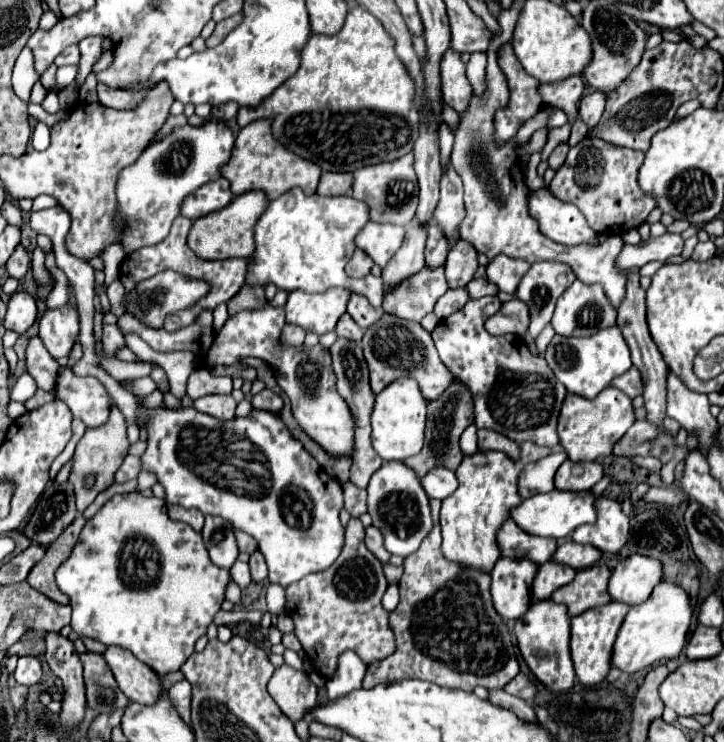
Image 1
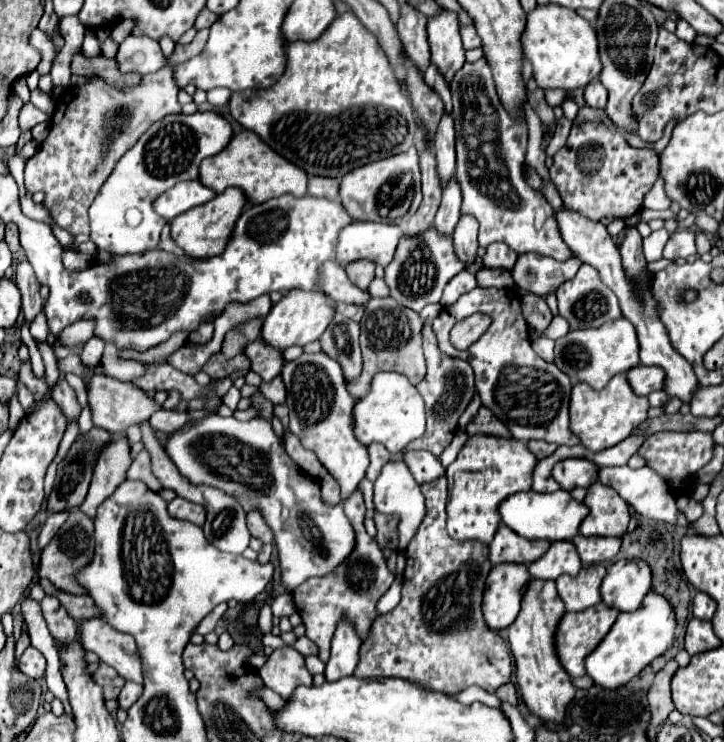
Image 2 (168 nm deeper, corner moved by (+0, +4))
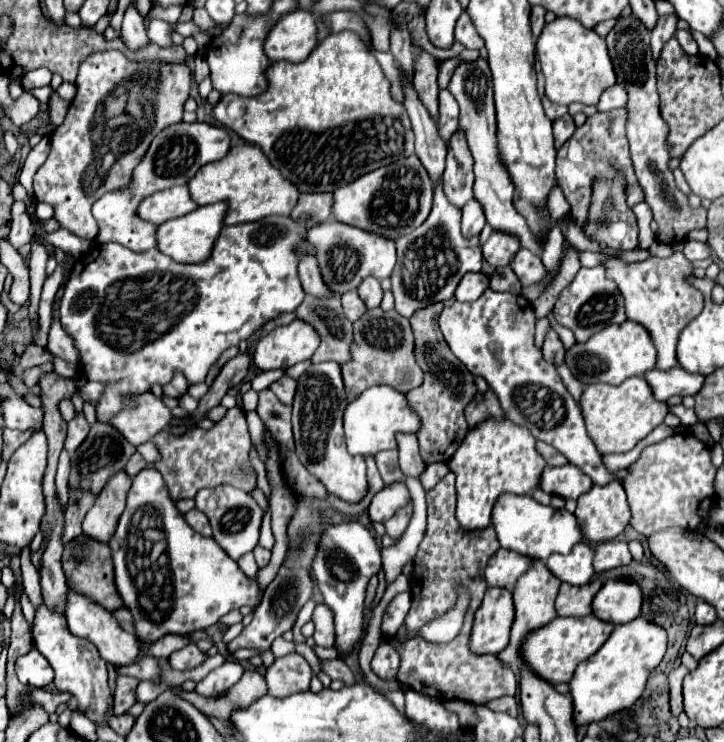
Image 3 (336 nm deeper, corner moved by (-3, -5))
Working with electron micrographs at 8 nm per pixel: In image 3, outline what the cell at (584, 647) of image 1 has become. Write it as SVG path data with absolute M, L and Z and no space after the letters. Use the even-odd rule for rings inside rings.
M584 616L584 618L554 618L550 624L546 624L540 630L534 630L524 638L524 660L528 666L550 684L562 684L570 682L576 666L584 660L588 660L592 654L600 650L600 646L608 640L610 632L614 630L612 624L598 620L596 616Z

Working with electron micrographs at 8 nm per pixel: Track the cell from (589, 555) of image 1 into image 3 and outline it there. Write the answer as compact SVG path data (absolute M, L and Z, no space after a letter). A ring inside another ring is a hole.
M602 542L594 548L594 572L596 574L618 568L618 566L626 566L630 562L632 562L632 554L626 542Z

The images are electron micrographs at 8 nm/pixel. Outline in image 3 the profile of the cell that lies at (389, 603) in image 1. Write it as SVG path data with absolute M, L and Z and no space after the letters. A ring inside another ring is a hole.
M402 592L394 596L382 616L382 632L388 636L394 636L402 626L408 610L410 610L410 592Z

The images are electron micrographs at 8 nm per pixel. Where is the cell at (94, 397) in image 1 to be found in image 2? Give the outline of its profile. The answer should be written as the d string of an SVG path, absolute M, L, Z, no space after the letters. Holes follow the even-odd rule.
M95 375L89 383L89 407L93 411L93 423L95 427L101 427L109 433L123 435L127 431L127 427L131 425L141 425L143 421L149 421L149 417L161 409L161 405L155 403L153 397L149 397L143 389L139 389L133 383L123 383L111 377L103 377L103 375Z

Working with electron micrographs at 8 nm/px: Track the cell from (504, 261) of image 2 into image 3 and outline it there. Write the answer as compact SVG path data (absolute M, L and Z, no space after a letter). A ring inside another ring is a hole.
M492 232L488 242L482 246L484 260L494 268L508 266L512 256L516 256L518 250L520 250L518 238L508 236L508 234L500 234L500 232Z

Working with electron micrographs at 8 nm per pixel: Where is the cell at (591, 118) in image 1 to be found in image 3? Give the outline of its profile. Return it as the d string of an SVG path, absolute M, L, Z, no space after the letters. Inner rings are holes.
M614 84L608 90L604 90L604 94L600 96L600 102L596 104L596 108L600 112L608 112L608 110L614 110L614 108L622 108L624 104L626 104L626 92L624 92L622 86Z

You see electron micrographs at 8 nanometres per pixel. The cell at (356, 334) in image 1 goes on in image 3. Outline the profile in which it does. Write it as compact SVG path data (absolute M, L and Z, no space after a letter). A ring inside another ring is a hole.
M354 290L348 294L342 294L342 308L344 308L344 314L348 316L348 320L352 320L352 322L356 322L366 312L364 302L358 298L358 294Z

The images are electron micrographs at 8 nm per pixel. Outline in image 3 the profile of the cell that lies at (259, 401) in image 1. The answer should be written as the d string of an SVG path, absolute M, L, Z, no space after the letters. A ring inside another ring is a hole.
M282 376L280 380L276 380L270 390L276 394L276 398L284 404L292 404L294 400L294 392L296 392L296 380L290 376Z

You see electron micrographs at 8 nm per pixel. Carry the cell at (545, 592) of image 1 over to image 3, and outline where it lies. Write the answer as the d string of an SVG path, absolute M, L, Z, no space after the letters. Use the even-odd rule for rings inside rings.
M580 542L568 556L564 554L552 554L552 558L548 558L548 570L560 580L560 582L568 582L568 584L586 584L590 582L594 568L592 568L592 558L594 558L594 550L590 544Z

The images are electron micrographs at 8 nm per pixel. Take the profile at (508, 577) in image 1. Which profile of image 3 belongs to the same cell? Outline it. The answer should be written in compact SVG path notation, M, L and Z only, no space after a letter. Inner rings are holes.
M488 588L476 612L470 650L474 654L498 654L508 646L514 622L514 602L506 588Z

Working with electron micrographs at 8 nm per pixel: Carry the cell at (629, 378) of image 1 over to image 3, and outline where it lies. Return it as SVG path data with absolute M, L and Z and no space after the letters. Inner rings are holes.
M672 368L666 372L650 370L648 374L644 374L644 380L652 388L652 394L658 402L666 402L674 394L694 396L704 384L704 376L690 374L682 368Z

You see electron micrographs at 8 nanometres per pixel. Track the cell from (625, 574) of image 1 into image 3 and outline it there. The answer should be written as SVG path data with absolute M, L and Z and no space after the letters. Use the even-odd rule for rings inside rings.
M608 580L592 602L594 616L610 624L626 624L640 614L640 584L632 580Z

